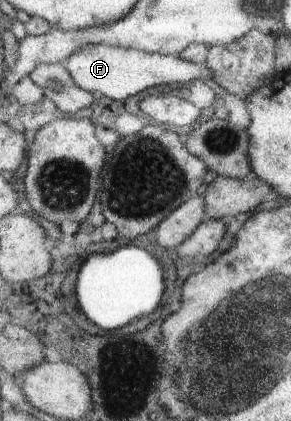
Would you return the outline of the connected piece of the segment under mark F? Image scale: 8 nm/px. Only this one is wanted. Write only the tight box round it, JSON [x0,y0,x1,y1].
[65,45,213,100]

